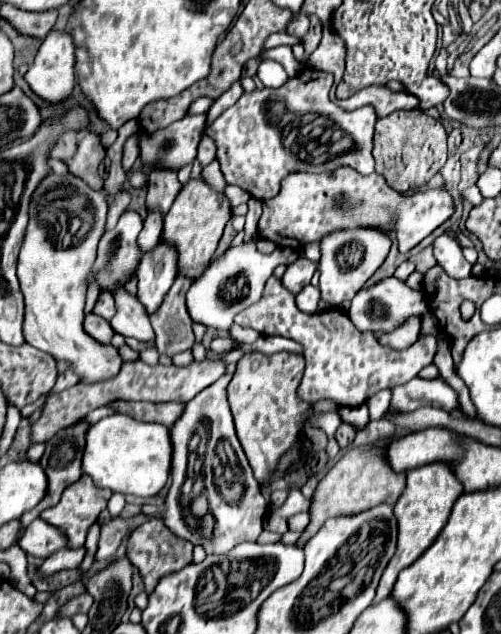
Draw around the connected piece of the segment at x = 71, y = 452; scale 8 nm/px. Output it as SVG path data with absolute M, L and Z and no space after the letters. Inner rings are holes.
M77 422L73 426L67 426L63 430L59 430L49 442L47 442L47 450L43 454L43 458L39 460L39 464L43 466L45 474L47 474L47 494L43 498L43 502L39 502L39 506L35 506L33 510L29 510L27 514L21 516L21 522L23 522L23 528L29 526L29 522L33 522L35 518L39 518L39 514L45 510L45 508L51 508L59 502L63 490L67 486L71 486L83 472L81 472L81 454L83 454L83 446L85 446L85 432L87 432L87 424L85 422Z

